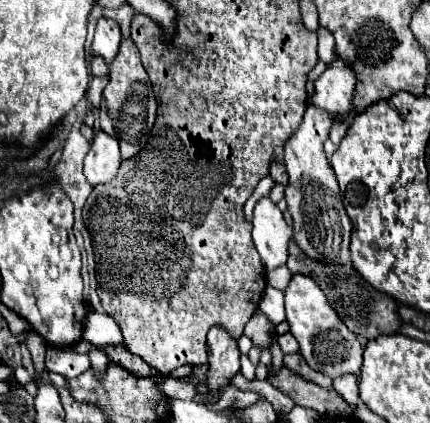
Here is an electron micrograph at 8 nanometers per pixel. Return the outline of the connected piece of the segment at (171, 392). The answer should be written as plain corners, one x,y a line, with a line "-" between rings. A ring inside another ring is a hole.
184,376
184,378
168,378
162,382
158,388
162,394
168,398
178,398
178,400
196,400
196,386
200,380
196,376

